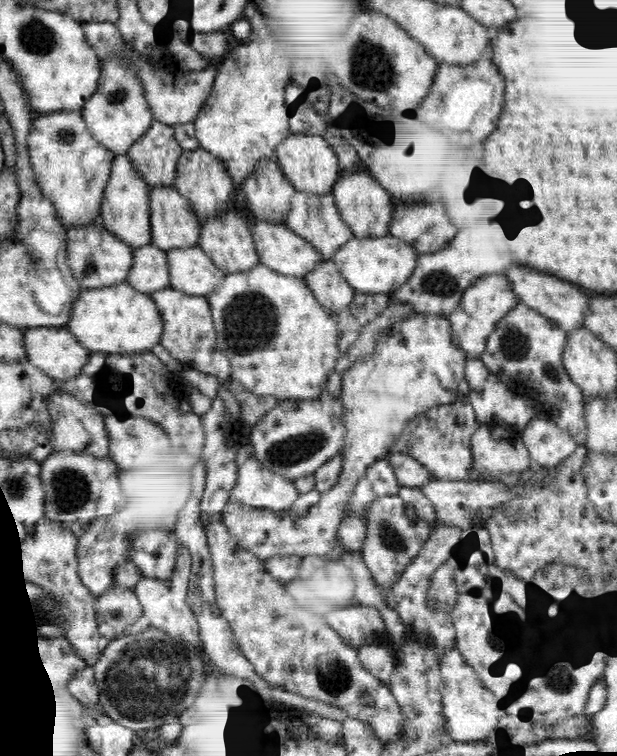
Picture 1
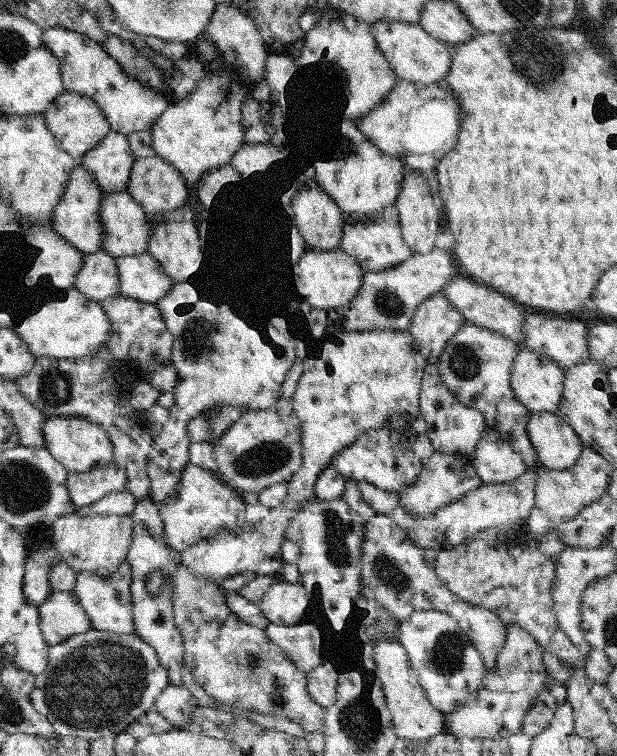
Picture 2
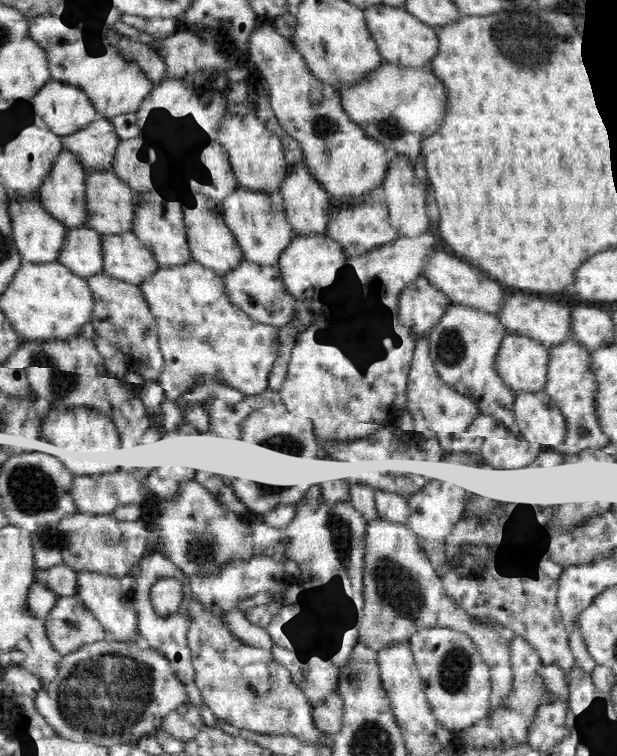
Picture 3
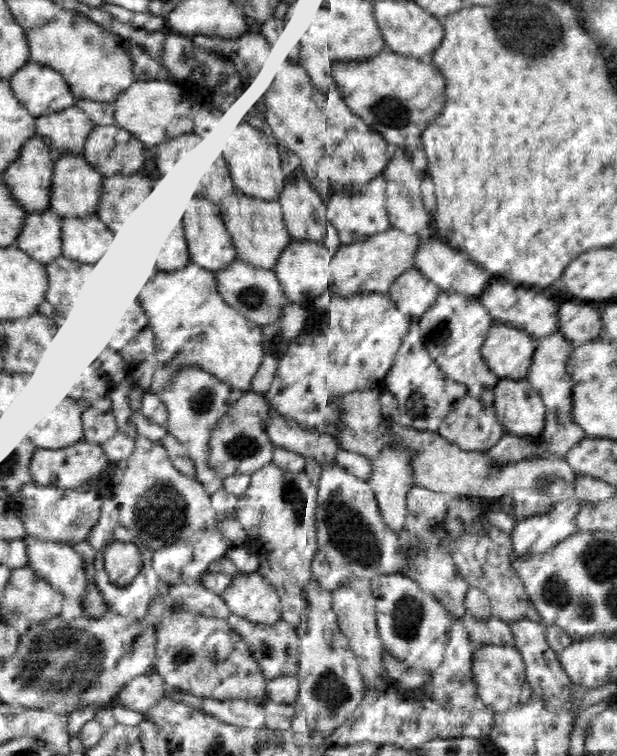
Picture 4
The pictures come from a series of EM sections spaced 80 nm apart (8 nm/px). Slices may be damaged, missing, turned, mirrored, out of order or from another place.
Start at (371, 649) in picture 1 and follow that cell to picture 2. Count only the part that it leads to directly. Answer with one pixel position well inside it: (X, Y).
(322, 683)

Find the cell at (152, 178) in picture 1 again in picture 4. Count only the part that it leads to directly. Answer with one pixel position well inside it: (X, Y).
(66, 132)

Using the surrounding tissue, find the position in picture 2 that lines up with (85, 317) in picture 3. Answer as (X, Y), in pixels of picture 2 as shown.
(94, 339)

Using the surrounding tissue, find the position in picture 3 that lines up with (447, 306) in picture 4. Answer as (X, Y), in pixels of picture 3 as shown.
(453, 318)

